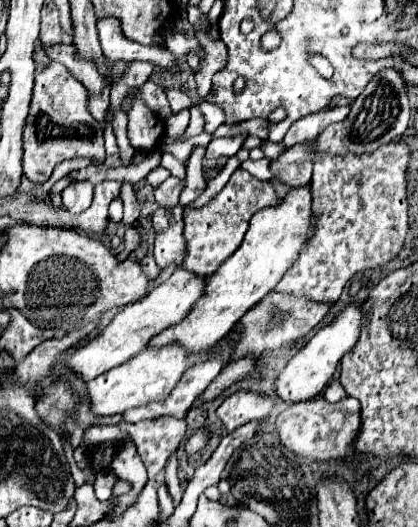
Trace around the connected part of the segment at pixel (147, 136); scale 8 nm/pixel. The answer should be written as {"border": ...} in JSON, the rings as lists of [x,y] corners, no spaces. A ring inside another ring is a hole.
{"border":[[[139,99],[129,109],[127,135],[137,151],[153,151],[163,135],[163,121]]]}

